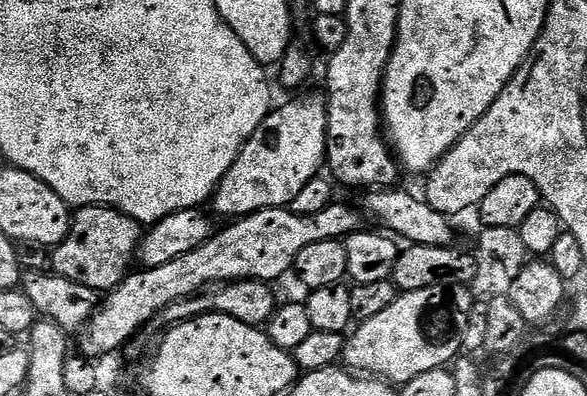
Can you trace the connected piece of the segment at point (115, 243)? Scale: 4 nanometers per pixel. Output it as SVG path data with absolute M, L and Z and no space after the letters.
M81 206L75 211L68 238L51 247L51 273L86 284L86 288L94 288L98 292L111 292L133 273L132 261L137 261L141 239L141 223L121 210L110 206Z

